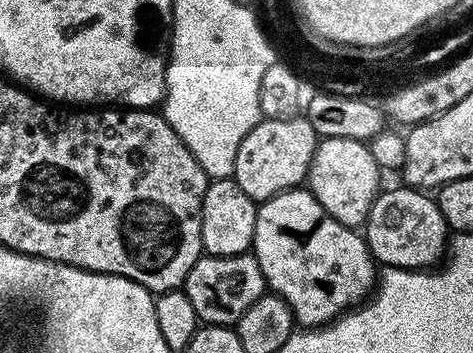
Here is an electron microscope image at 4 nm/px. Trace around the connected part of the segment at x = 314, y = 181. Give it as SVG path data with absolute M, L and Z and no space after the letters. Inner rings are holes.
M353 138L320 139L315 146L313 162L307 171L306 187L325 206L337 222L359 230L364 227L370 208L380 194L379 185L381 170L373 162L370 147L364 141Z

